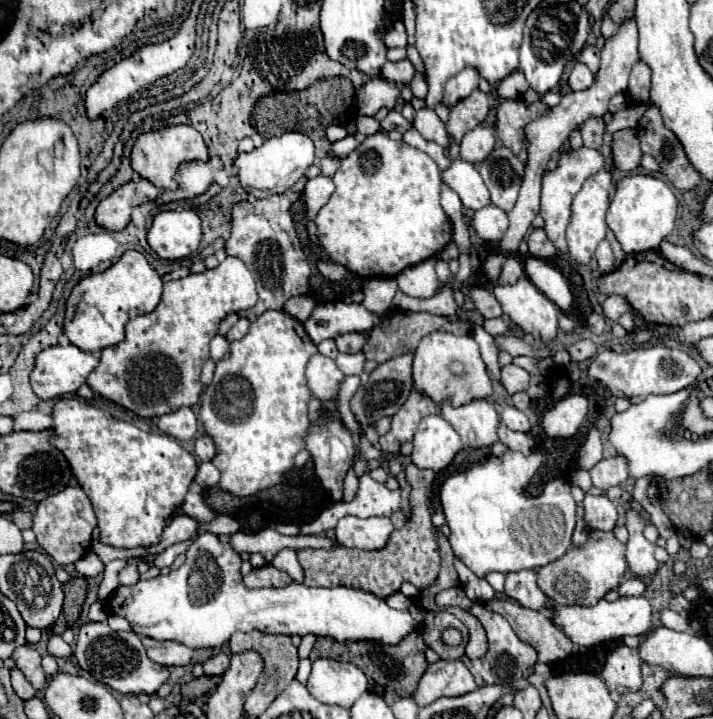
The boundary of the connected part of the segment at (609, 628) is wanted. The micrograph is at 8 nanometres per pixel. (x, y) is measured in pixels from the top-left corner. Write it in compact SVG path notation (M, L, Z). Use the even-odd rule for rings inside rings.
M619 597L617 601L611 601L611 603L601 599L593 607L557 605L557 611L553 611L551 617L565 631L565 635L569 635L569 639L573 639L573 643L587 645L587 647L599 645L603 641L623 639L627 635L641 637L653 629L653 607L645 597Z

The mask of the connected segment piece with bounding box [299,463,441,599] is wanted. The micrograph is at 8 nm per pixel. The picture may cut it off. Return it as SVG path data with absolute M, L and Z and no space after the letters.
M413 463L405 465L405 479L411 485L411 517L409 521L393 531L389 543L381 551L361 551L361 549L301 549L303 553L303 573L305 585L345 585L369 591L381 599L387 599L389 595L399 593L401 585L405 581L417 585L419 589L427 589L435 583L439 573L439 551L437 551L437 527L431 521L431 507L429 507L429 487L435 479L435 471L431 469L419 469Z

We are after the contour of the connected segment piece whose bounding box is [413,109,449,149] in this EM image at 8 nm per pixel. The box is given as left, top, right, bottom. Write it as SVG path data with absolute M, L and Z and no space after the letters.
M421 109L417 111L417 117L413 121L415 129L429 141L439 143L441 147L449 149L449 137L445 131L445 123L437 117L437 113L433 109Z

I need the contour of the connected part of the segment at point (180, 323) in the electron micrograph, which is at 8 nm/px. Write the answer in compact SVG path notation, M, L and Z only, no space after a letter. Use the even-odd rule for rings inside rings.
M225 257L219 267L209 269L199 275L187 275L179 281L169 281L163 287L161 303L155 307L153 313L139 315L127 323L127 337L125 341L117 343L115 347L107 347L101 353L99 367L95 367L89 377L87 385L99 393L101 397L133 411L139 417L151 419L173 413L181 407L193 407L199 403L203 385L199 381L201 367L209 359L209 341L219 331L219 323L225 319L227 313L237 313L241 309L249 309L257 303L255 279L249 269L237 257Z

